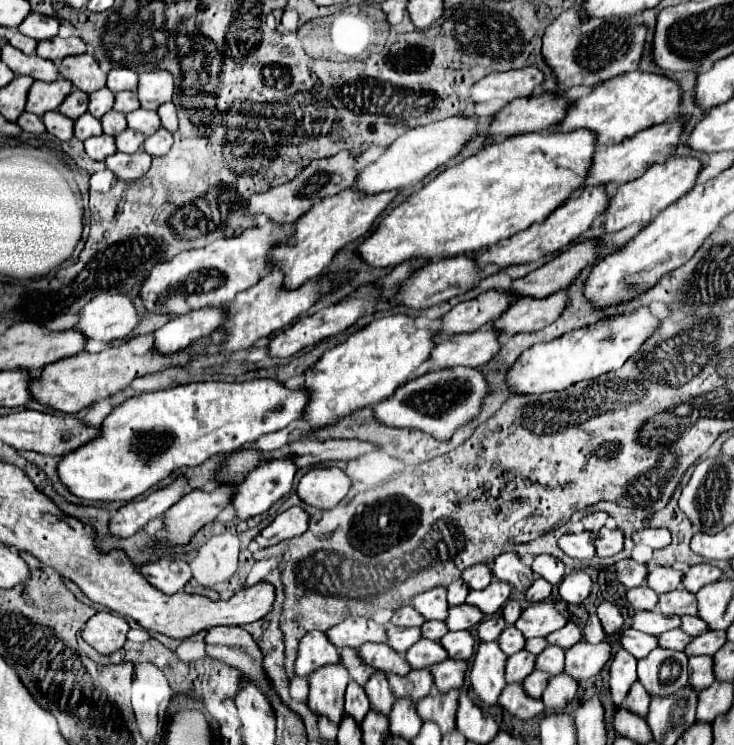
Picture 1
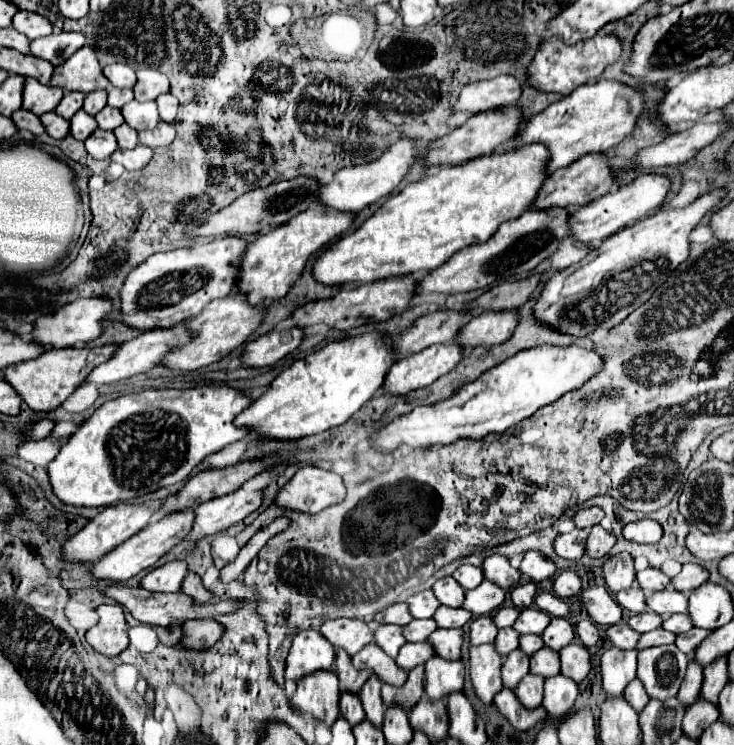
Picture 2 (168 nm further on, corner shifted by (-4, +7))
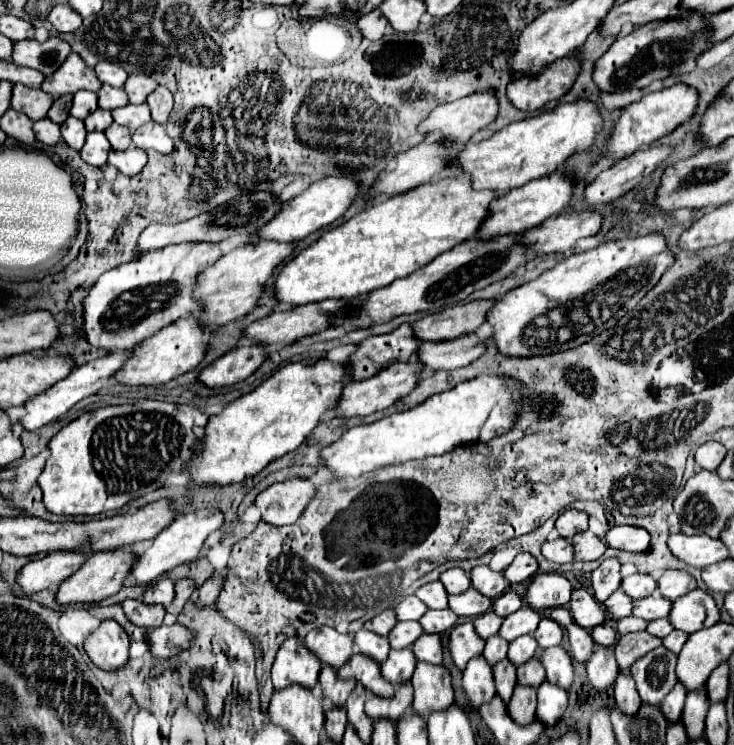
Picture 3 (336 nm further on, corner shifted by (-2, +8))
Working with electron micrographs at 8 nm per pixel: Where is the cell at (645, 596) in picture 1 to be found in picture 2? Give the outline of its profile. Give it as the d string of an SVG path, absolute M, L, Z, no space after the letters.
M630 587L630 589L624 589L624 591L618 591L614 595L614 599L618 601L618 605L622 609L628 609L630 613L642 613L644 611L644 593L642 589L638 587Z

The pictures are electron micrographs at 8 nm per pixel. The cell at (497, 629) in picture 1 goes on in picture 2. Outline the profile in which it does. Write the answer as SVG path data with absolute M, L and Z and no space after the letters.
M484 615L484 617L478 617L478 619L472 619L470 621L470 647L476 647L476 645L484 645L484 643L492 643L494 637L496 637L498 629L496 625L490 621L490 615Z

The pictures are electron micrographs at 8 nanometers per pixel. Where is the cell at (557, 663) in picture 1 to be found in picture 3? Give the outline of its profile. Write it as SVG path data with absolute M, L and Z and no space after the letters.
M538 656L518 666L518 684L528 684L536 688L542 682L544 682L544 666L540 664Z

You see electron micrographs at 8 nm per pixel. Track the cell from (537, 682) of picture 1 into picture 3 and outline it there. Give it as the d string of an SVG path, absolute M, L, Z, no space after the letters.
M516 684L514 694L508 702L508 712L514 722L530 724L536 718L536 688Z

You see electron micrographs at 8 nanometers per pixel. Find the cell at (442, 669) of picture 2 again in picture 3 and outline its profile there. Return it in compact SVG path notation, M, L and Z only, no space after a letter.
M418 662L412 676L414 686L414 710L428 718L436 710L444 710L454 702L452 674L444 666L432 666Z

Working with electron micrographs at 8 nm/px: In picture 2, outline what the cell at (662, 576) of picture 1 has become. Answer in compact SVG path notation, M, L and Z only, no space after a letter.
M654 567L638 571L636 581L644 591L662 591L670 585L670 579L660 569L654 569Z

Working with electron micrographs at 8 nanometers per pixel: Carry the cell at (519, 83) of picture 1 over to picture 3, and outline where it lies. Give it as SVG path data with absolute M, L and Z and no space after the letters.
M474 92L454 102L440 104L432 110L428 120L420 124L420 132L428 134L432 130L440 130L446 142L462 148L470 136L486 128L498 114L498 100L494 92Z

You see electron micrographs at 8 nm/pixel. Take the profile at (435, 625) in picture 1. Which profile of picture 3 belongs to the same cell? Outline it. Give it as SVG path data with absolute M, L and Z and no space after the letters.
M398 622L388 634L388 640L392 648L410 648L422 634L424 630L418 622Z

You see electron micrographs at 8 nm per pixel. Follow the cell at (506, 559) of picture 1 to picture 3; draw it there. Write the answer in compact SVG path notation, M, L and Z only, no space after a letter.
M476 566L476 568L472 568L470 580L472 580L472 586L478 592L482 592L484 596L490 596L492 600L498 598L510 586L508 580L504 580L504 574L490 570L490 566Z

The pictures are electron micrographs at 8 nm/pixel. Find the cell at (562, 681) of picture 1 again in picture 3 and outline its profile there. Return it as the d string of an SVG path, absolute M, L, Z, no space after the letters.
M540 684L538 686L538 708L536 718L546 726L554 726L568 708L568 692L564 688L556 688L556 684Z

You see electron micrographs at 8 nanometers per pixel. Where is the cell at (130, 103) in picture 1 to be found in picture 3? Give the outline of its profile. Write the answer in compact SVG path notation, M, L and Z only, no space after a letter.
M104 84L98 92L98 106L104 110L114 110L120 106L128 104L128 94L124 92L124 88L112 88L108 84Z

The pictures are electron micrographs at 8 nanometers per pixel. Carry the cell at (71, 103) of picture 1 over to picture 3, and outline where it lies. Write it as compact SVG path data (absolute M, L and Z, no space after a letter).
M72 94L58 98L58 100L52 104L52 108L50 108L50 112L48 112L48 118L50 118L52 122L56 122L56 124L62 124L62 122L68 118L68 110L70 110L70 106L72 106L72 98L74 98Z

